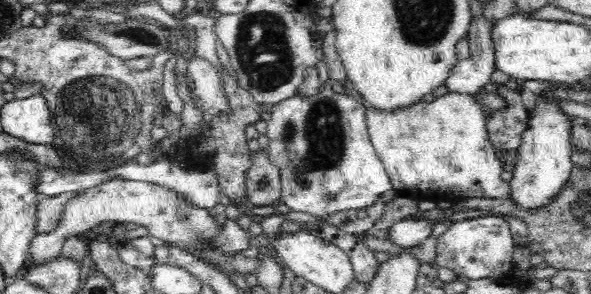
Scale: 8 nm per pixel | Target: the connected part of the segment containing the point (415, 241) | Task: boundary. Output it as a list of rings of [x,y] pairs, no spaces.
[[[410,217],[396,223],[391,228],[389,241],[399,247],[418,247],[428,237],[431,237],[432,227],[437,221]]]

